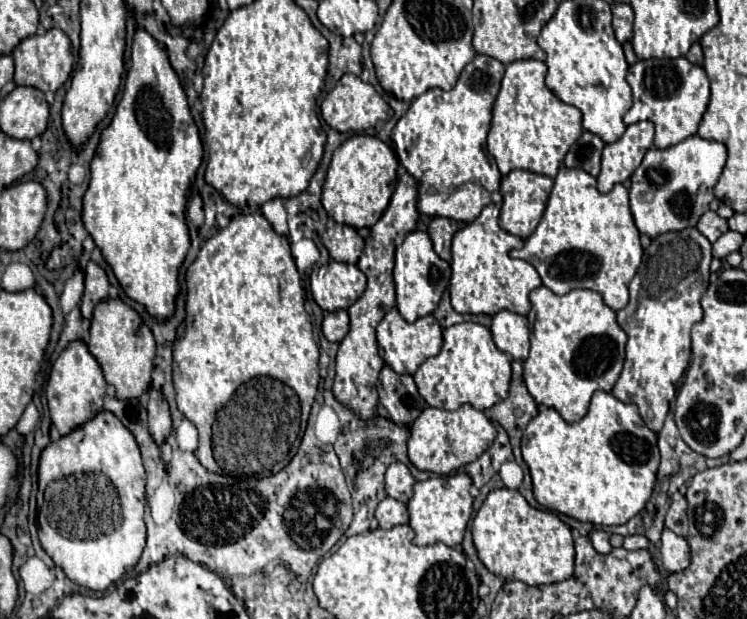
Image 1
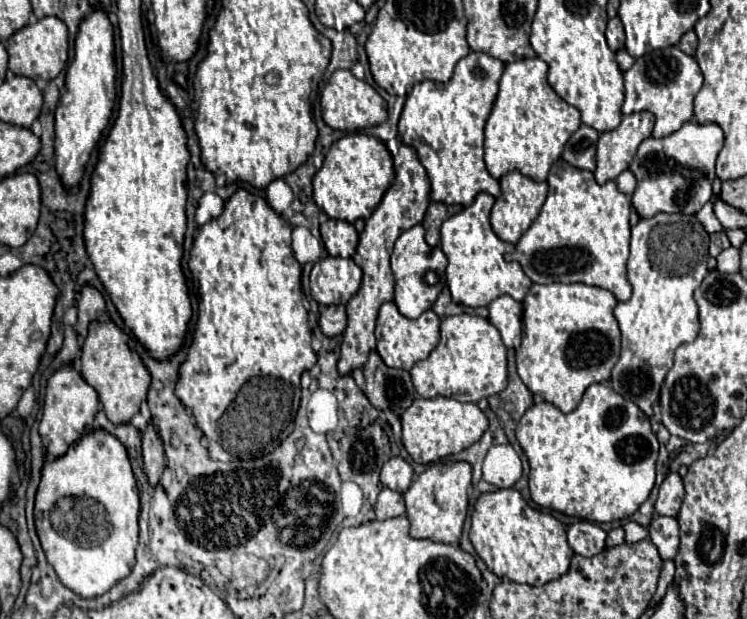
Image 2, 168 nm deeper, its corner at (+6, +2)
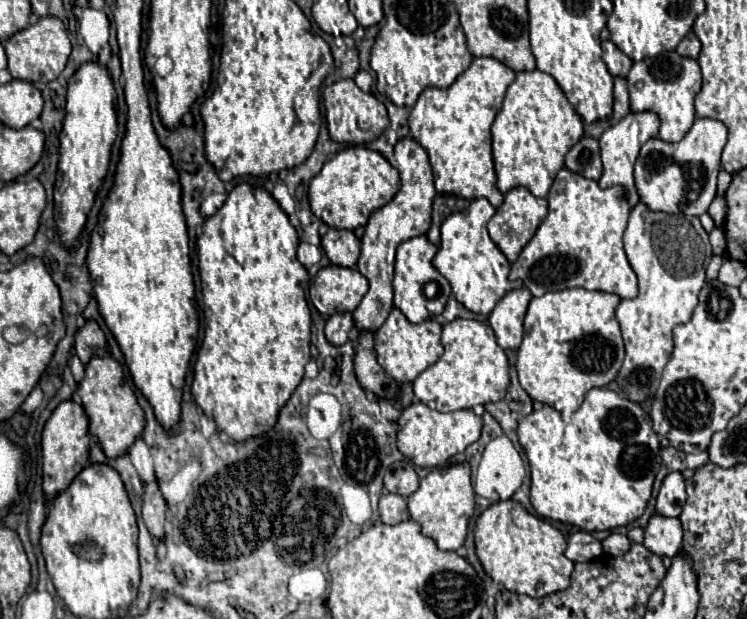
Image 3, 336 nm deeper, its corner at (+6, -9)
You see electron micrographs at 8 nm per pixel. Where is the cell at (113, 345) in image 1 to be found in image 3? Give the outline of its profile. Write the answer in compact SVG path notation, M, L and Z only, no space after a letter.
M110 354L106 356L94 356L90 358L86 366L86 376L78 386L78 394L82 398L82 406L90 418L90 434L98 438L102 450L106 456L116 458L124 454L132 442L142 434L146 416L142 406L138 404L138 398L130 384L124 378L122 364L112 358Z

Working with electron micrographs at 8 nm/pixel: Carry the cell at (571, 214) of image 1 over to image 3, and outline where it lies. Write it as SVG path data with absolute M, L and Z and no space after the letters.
M562 168L548 194L548 216L538 226L534 238L524 246L518 260L512 264L510 280L522 280L524 286L530 290L532 296L542 296L548 290L564 290L564 288L584 288L584 290L600 290L600 292L612 292L626 298L638 296L636 286L636 274L630 268L624 248L622 248L622 234L628 224L628 212L630 206L624 198L622 186L612 188L600 188L598 182L588 180L580 174L570 172L568 168Z

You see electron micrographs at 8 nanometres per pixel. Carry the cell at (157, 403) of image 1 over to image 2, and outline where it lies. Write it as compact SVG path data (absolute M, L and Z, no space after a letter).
M150 423L144 433L142 433L142 461L144 461L144 471L148 477L148 483L152 487L158 487L162 479L162 469L164 469L164 447L160 437L154 431L154 425Z

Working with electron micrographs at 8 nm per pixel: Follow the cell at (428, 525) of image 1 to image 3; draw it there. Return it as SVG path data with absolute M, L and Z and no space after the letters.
M454 464L434 468L426 478L420 480L420 488L408 496L410 518L422 526L424 536L432 538L440 550L458 550L464 544L468 530L468 514L474 512L474 490L470 466Z

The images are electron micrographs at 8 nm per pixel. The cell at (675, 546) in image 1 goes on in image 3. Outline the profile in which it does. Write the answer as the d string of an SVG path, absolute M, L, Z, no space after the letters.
M654 514L644 530L644 546L656 556L674 558L682 546L682 526L678 518Z

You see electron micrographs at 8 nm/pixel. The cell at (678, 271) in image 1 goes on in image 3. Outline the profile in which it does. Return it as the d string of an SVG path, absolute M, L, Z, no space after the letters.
M642 202L630 212L628 228L624 232L624 250L626 258L638 278L638 296L632 300L622 300L620 306L616 308L616 318L622 328L624 344L626 344L626 358L622 364L622 370L616 378L620 392L636 402L644 404L648 402L660 384L660 376L672 358L672 330L678 324L686 324L692 318L692 312L698 304L698 294L702 286L706 284L706 260L712 258L712 248L708 242L708 234L704 232L702 224L698 218L686 218L684 214L662 214L662 212L652 212L648 210Z

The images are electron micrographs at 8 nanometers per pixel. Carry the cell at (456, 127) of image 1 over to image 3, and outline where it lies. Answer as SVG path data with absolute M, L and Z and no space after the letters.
M474 58L470 68L456 78L446 94L440 88L426 88L420 94L410 110L408 126L412 138L428 152L438 194L454 194L466 200L486 198L494 208L502 204L504 196L496 188L490 126L514 76L508 66L494 58Z

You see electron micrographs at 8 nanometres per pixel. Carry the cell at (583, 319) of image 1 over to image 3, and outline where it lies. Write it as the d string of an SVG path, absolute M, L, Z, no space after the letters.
M570 288L560 292L548 292L540 298L532 298L528 312L524 316L524 340L518 348L516 370L520 378L520 386L528 392L528 396L536 402L548 404L568 418L578 410L584 396L592 388L608 386L624 360L624 342L620 334L620 326L616 322L614 310L620 304L616 294L608 292L588 292L584 288Z

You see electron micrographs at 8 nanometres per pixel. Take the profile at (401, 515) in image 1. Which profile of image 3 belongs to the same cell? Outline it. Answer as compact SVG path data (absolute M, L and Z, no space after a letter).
M384 494L380 498L378 510L380 510L380 520L384 524L400 524L400 522L410 518L406 500L402 496L398 496L398 494Z

